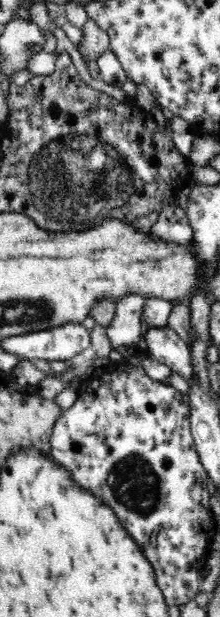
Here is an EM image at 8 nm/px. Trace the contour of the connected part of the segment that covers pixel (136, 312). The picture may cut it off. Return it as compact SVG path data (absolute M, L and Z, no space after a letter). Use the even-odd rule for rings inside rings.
M126 291L120 299L116 299L116 315L112 323L106 327L106 335L112 343L112 349L128 349L136 347L142 339L142 307L146 297L136 291Z

